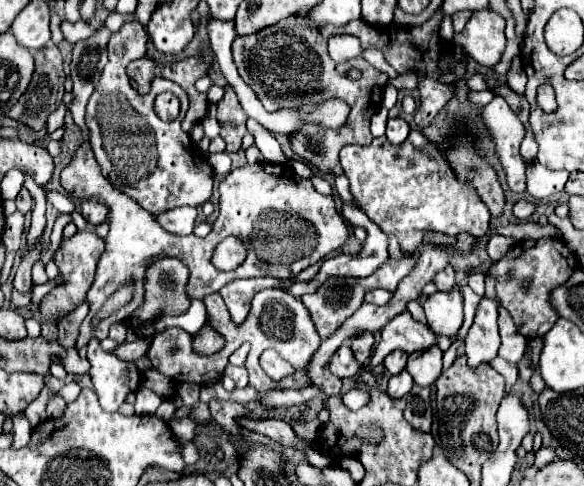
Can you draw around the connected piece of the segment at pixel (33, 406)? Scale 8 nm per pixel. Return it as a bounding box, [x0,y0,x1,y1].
[25,385,51,425]

